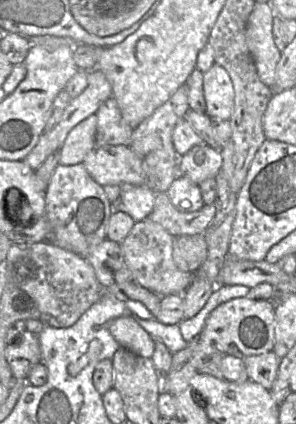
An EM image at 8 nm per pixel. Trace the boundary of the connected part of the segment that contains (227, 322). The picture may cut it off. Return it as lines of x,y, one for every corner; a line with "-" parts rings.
238,297
228,300
217,306
207,317
205,325
199,334
198,344
195,347
192,357
178,371
169,372
161,376
161,389
172,395
178,395
190,387
191,378
198,373
201,361
216,353
225,353
230,347
237,347
242,356
259,355
273,351
275,336
275,306
270,300
254,300
245,297

